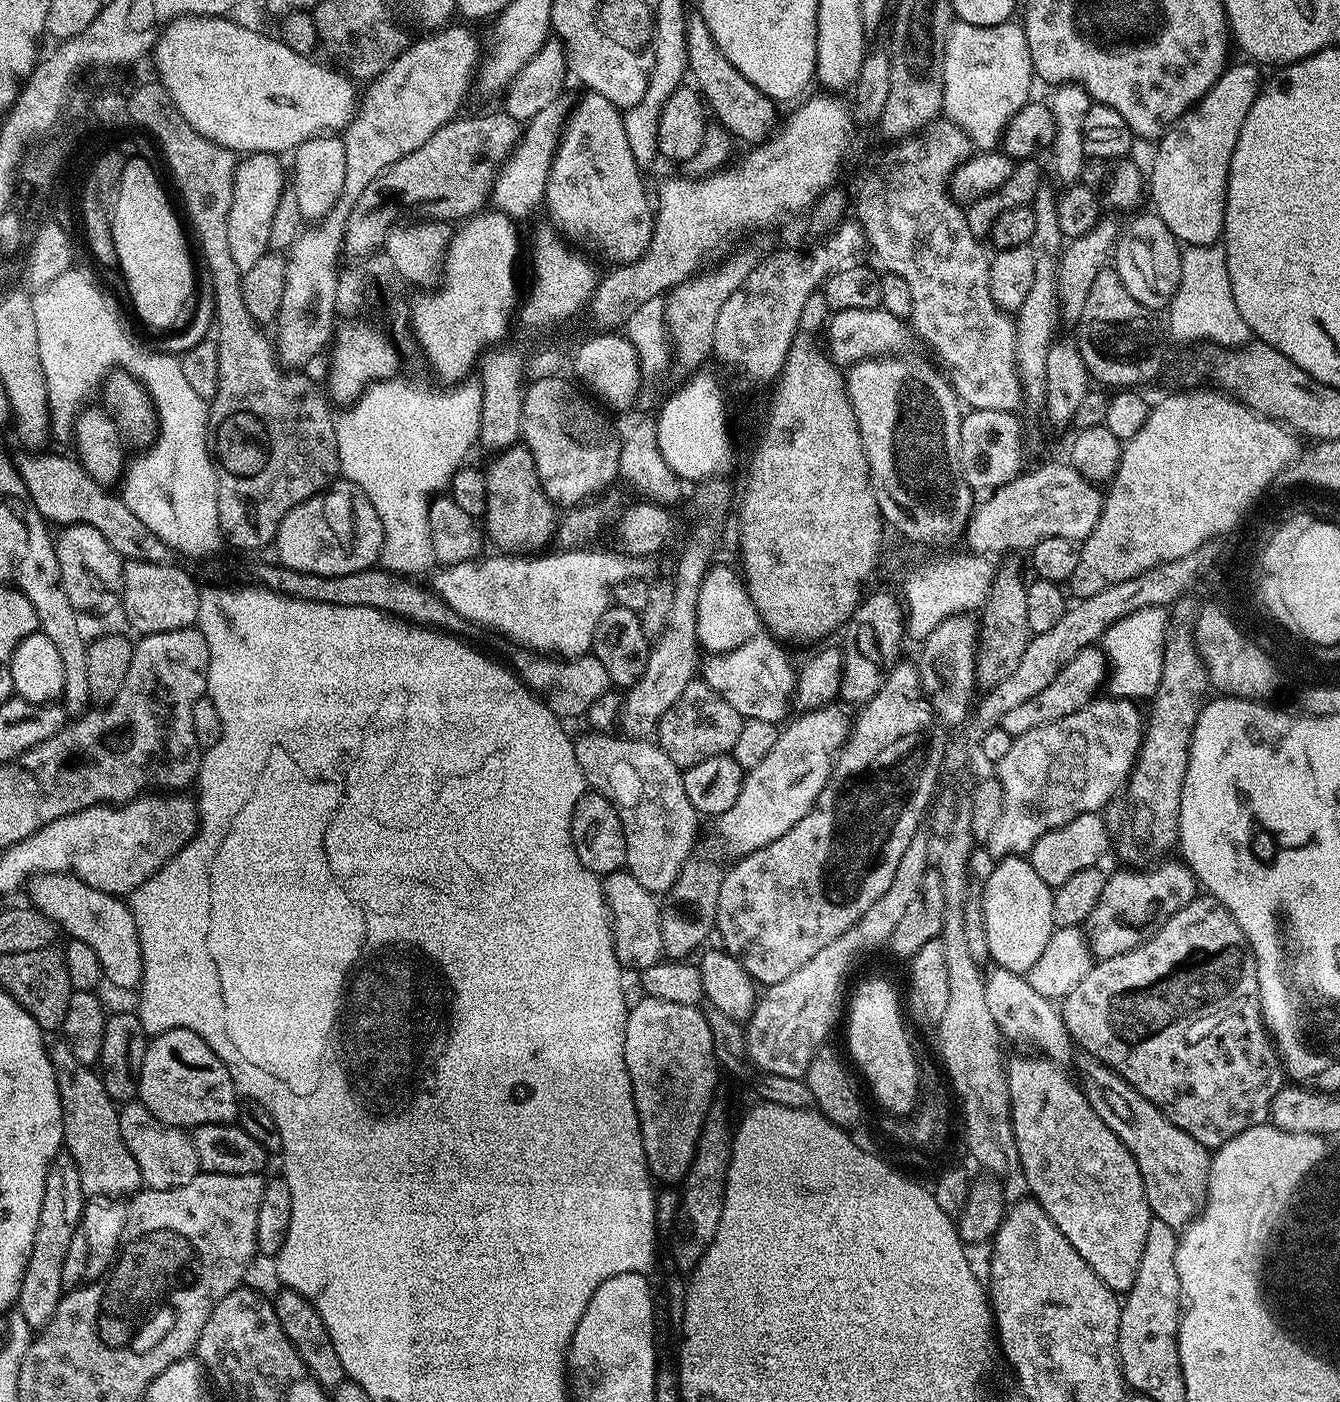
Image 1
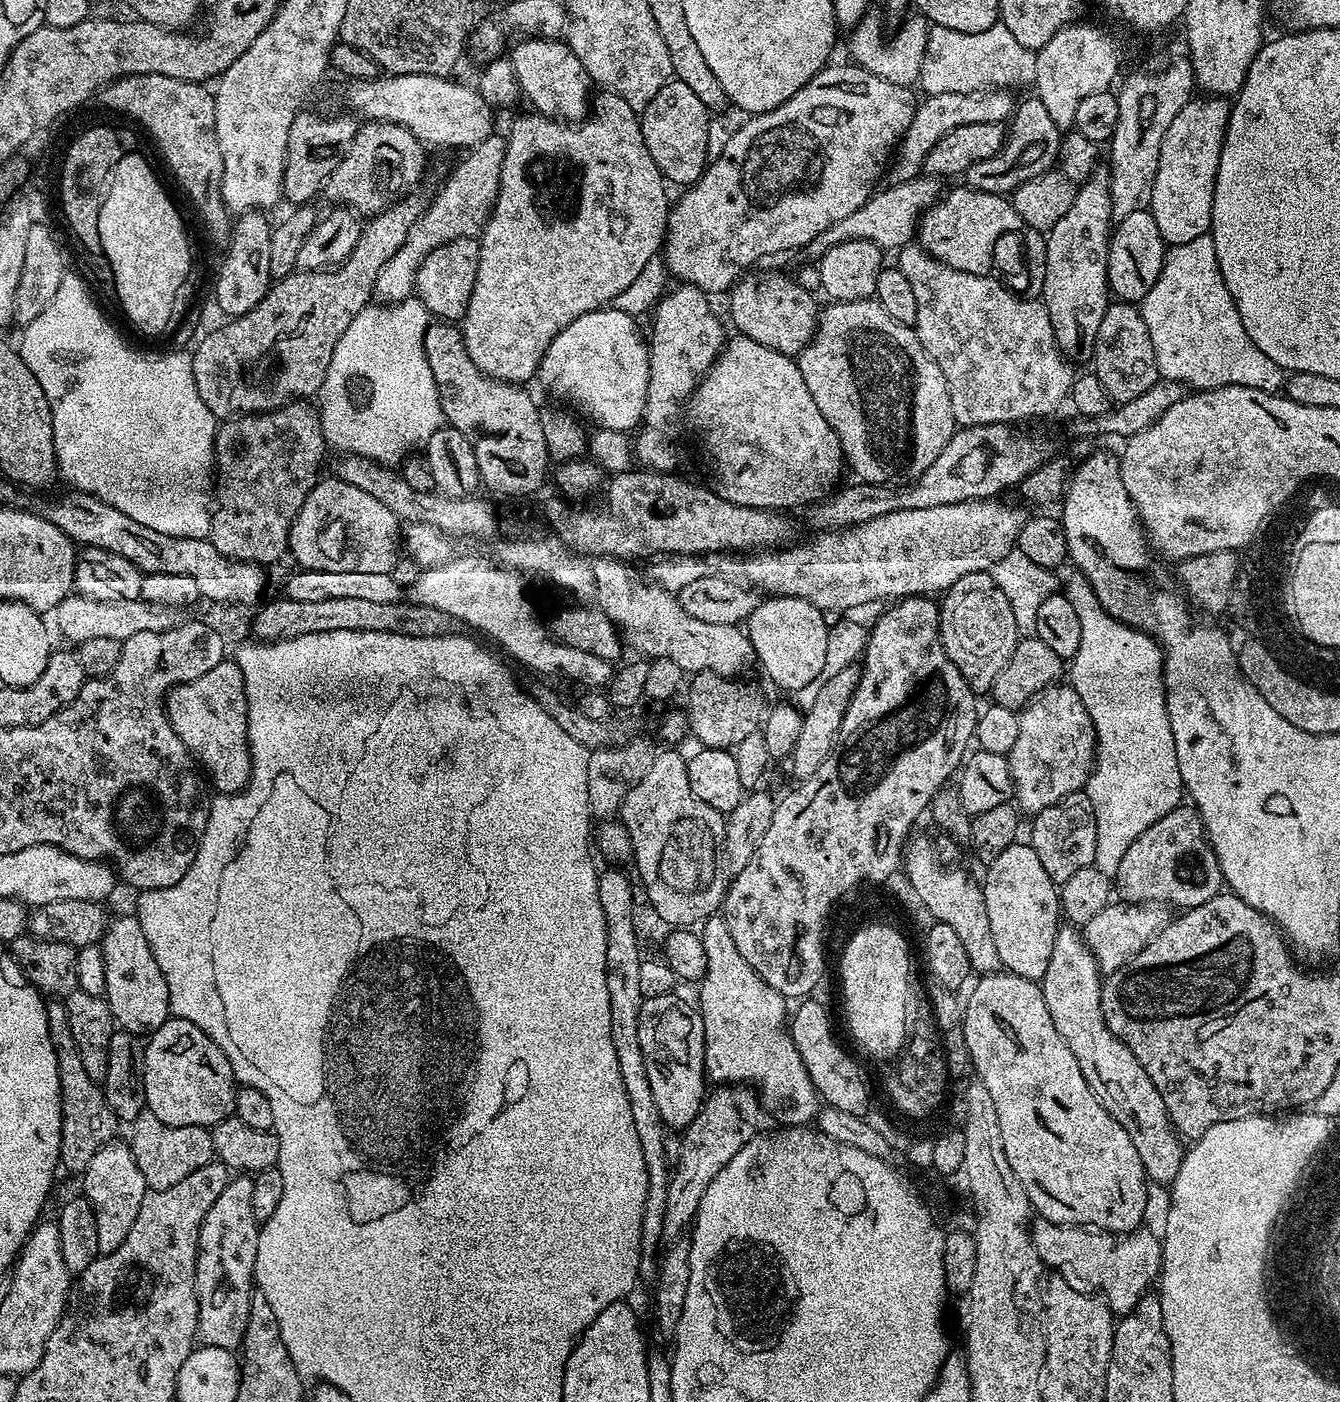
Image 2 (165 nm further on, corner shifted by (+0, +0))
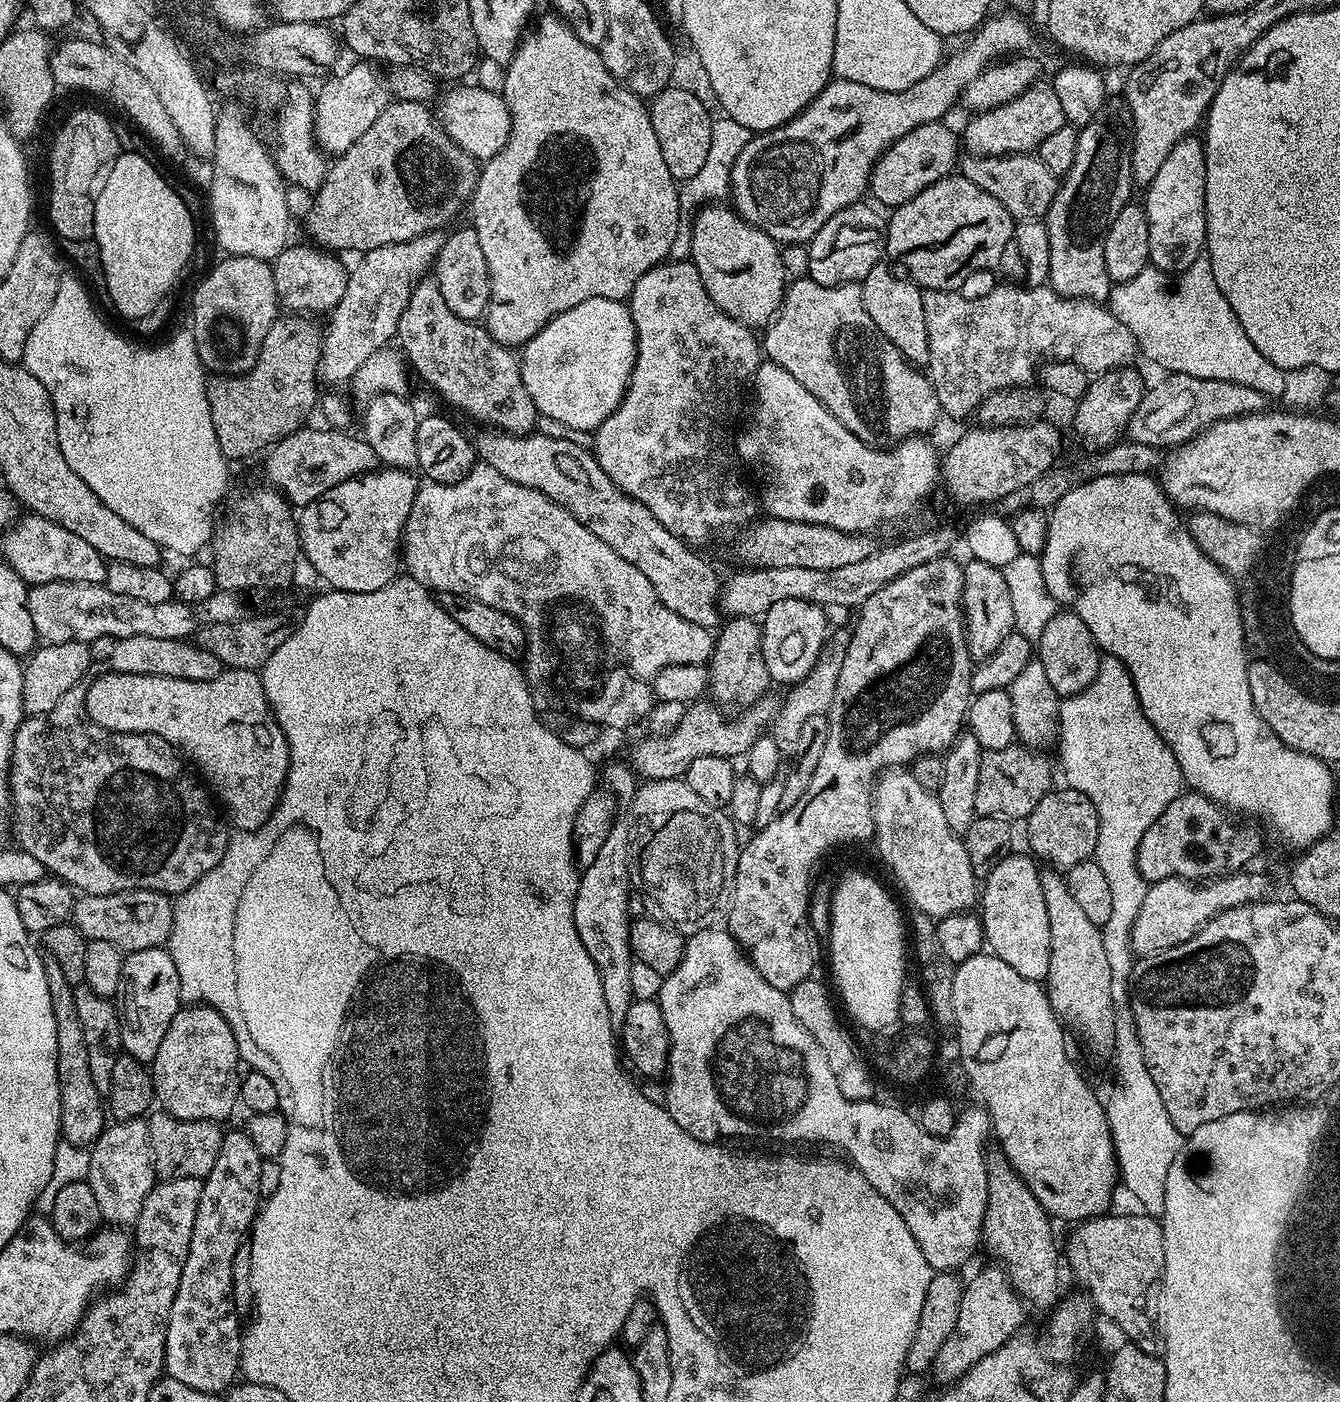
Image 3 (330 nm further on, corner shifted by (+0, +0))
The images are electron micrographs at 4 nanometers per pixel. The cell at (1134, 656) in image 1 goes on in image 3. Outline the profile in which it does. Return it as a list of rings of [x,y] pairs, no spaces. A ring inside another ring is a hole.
[[[1105,655],[1103,659],[1101,659],[1100,666],[1096,670],[1096,677],[1093,678],[1078,695],[1065,696],[1061,699],[1060,718],[1058,721],[1058,749],[1059,748],[1060,768],[1064,771],[1063,783],[1067,785],[1067,787],[1086,794],[1086,798],[1090,798],[1090,802],[1094,802],[1094,810],[1098,810],[1098,843],[1104,844],[1104,840],[1108,840],[1108,844],[1112,844],[1112,848],[1104,848],[1104,864],[1116,864],[1116,860],[1120,860],[1120,864],[1124,864],[1124,860],[1128,860],[1128,864],[1136,865],[1138,842],[1142,842],[1142,834],[1146,834],[1146,830],[1156,821],[1158,814],[1162,814],[1162,810],[1166,810],[1166,806],[1170,806],[1170,802],[1174,802],[1174,798],[1178,798],[1180,793],[1185,791],[1186,785],[1184,783],[1182,770],[1178,766],[1178,758],[1174,758],[1170,746],[1166,746],[1166,742],[1158,734],[1158,730],[1154,730],[1154,726],[1150,726],[1150,722],[1138,702],[1136,687],[1130,678],[1128,668],[1121,660],[1116,659],[1115,656]]]

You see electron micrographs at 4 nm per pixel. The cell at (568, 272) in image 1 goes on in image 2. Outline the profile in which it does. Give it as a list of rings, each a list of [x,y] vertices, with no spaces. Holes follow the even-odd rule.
[[[601,91],[591,101],[590,115],[579,122],[557,122],[539,114],[531,115],[514,121],[512,129],[506,132],[500,189],[496,195],[496,205],[492,207],[492,215],[488,217],[484,231],[478,237],[480,241],[478,278],[474,278],[470,306],[462,321],[464,345],[466,354],[470,354],[470,362],[474,362],[474,366],[478,366],[478,370],[482,370],[482,374],[490,378],[518,385],[523,385],[524,380],[530,379],[531,376],[533,379],[539,373],[540,363],[550,342],[554,342],[554,338],[558,338],[558,334],[566,330],[570,322],[574,322],[582,314],[597,312],[598,309],[611,305],[618,294],[630,286],[634,278],[645,269],[646,262],[658,255],[664,247],[664,235],[668,233],[670,211],[667,192],[669,189],[658,166],[654,166],[654,158],[650,158],[650,150],[646,150],[646,142],[642,142],[638,113],[615,92]]]

